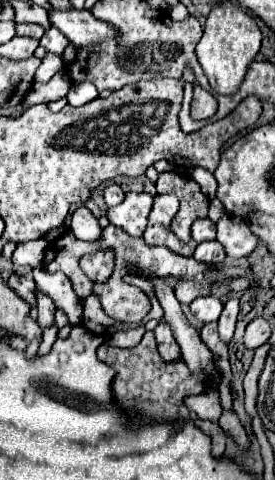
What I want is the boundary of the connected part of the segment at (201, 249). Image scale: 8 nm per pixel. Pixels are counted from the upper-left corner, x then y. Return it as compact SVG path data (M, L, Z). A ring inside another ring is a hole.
M202 241L196 245L192 257L200 263L218 263L220 265L226 259L226 251L222 249L222 245L218 245L218 241Z

